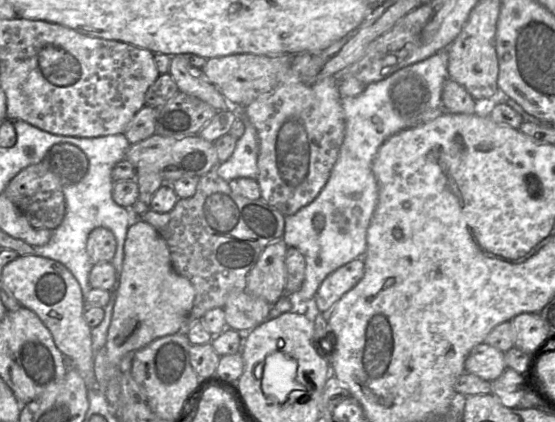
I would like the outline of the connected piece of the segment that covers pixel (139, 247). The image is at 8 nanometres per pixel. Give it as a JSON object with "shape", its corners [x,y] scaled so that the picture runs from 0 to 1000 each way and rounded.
{"shape":[[[241,519],[227,555],[220,645],[207,680],[207,718],[189,815],[196,858],[214,870],[229,836],[283,801],[332,784],[350,706],[344,668],[310,633],[297,569],[270,531]]]}

